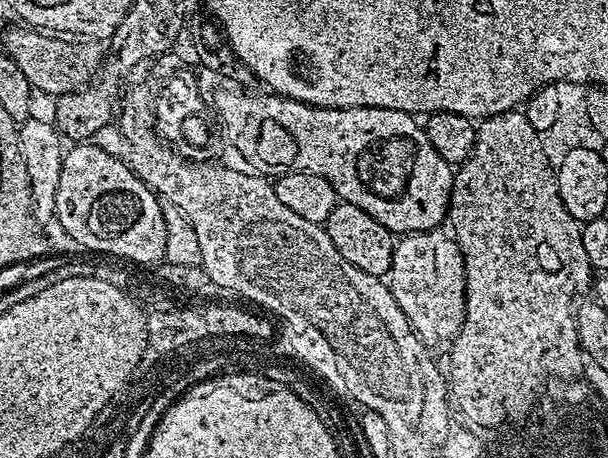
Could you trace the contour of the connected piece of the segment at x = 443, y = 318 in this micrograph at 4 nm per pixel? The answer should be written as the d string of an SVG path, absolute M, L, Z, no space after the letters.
M447 231L401 235L396 240L392 270L386 283L421 340L432 345L439 340L451 341L458 334L464 321L464 259Z

